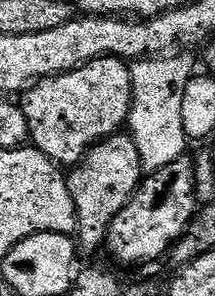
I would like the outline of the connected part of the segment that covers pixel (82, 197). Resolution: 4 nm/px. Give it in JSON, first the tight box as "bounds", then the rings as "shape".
{"bounds":[67,134,143,252],"shape":[[[132,134],[108,135],[106,139],[98,141],[68,172],[67,178],[71,201],[75,201],[77,210],[76,242],[82,252],[102,250],[111,221],[115,221],[127,201],[131,201],[143,178],[139,149]]]}

